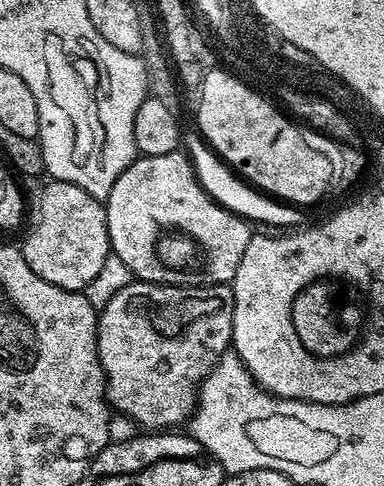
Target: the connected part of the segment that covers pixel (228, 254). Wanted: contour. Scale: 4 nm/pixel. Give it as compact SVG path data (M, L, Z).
M178 148L176 150L172 150L171 152L167 152L167 156L138 156L134 158L131 165L126 168L123 173L121 173L119 180L115 180L115 184L111 188L111 192L109 193L108 198L104 199L103 202L105 215L107 216L109 245L115 257L119 260L123 260L123 264L125 265L125 267L127 267L127 269L129 269L130 275L132 275L134 279L143 282L154 282L155 284L159 284L160 286L220 286L222 284L232 283L233 277L235 276L235 268L239 268L239 260L243 260L243 252L247 252L247 244L249 243L249 239L251 237L251 231L249 231L250 223L246 221L246 219L242 218L240 214L234 214L232 210L226 210L220 202L215 201L214 198L212 198L212 196L205 191L205 187L201 185L200 178L197 177L197 168L193 164L192 157L190 157L188 153L185 155L183 151L184 149Z

